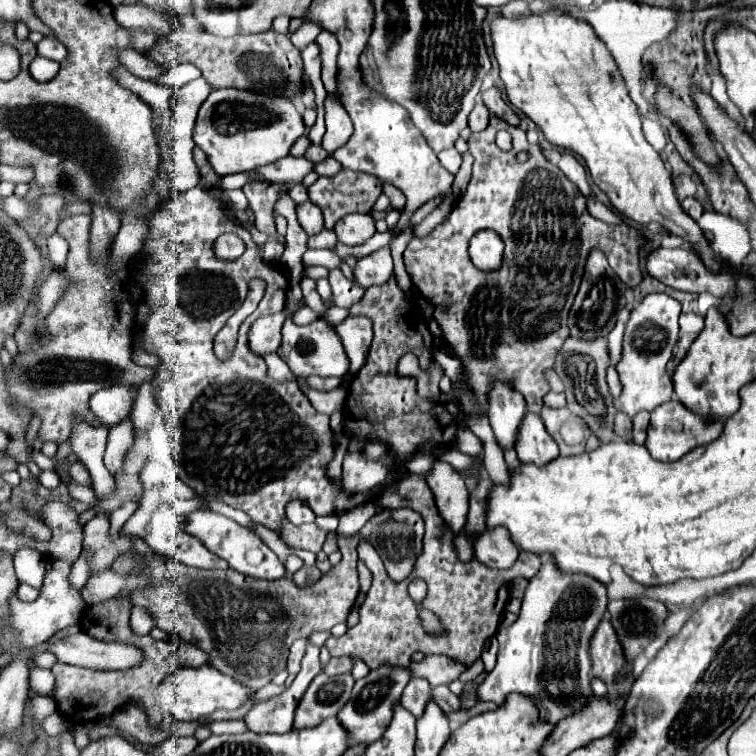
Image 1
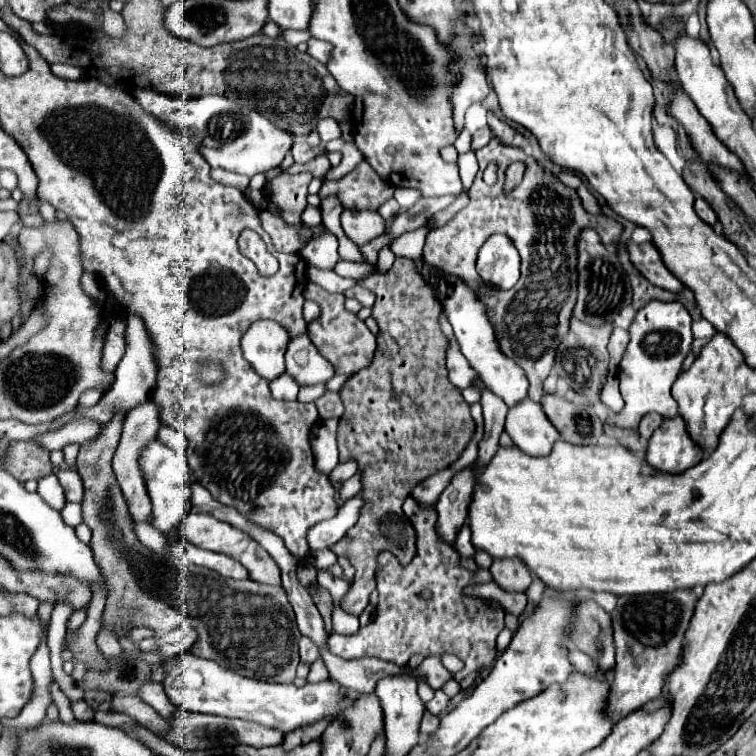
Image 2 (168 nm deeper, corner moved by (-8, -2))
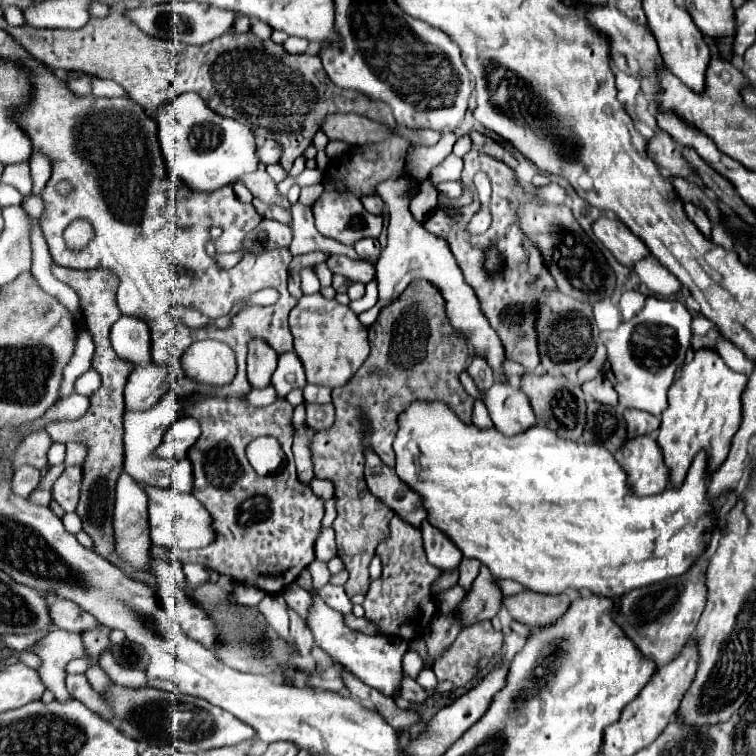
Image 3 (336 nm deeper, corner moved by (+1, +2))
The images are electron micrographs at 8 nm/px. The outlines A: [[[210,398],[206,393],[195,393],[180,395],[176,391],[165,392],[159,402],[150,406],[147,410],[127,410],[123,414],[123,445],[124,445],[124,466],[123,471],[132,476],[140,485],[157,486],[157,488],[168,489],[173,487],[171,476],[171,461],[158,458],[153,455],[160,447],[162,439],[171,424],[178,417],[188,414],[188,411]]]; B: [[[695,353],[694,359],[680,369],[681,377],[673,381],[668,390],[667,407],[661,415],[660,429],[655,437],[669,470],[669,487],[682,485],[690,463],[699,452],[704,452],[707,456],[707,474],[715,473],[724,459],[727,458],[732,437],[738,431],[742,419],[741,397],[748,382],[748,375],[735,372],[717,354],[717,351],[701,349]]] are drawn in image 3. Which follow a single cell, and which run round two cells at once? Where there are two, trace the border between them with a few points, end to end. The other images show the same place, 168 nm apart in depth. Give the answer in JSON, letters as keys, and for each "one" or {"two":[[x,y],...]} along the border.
{"A":"one","B":"one"}

